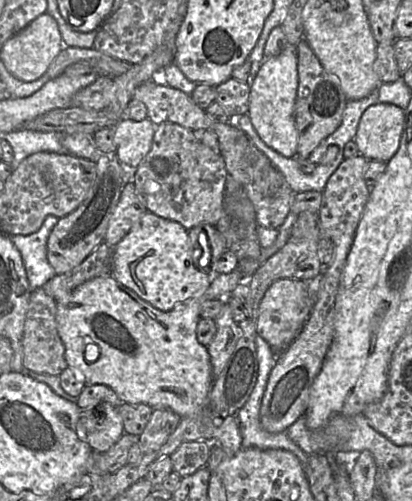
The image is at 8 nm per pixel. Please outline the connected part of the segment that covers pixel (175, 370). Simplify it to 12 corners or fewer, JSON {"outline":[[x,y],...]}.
{"outline":[[113,276],[57,299],[68,368],[181,418],[214,382],[196,335],[216,276],[171,311]]}

